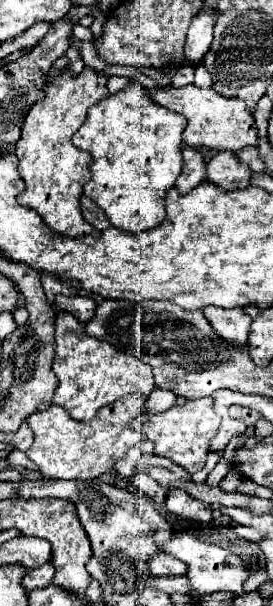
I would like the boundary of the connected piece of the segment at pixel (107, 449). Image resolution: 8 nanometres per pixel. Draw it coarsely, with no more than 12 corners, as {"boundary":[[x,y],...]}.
{"boundary":[[129,394],[91,422],[49,406],[27,418],[45,480],[95,480],[143,440]]}

